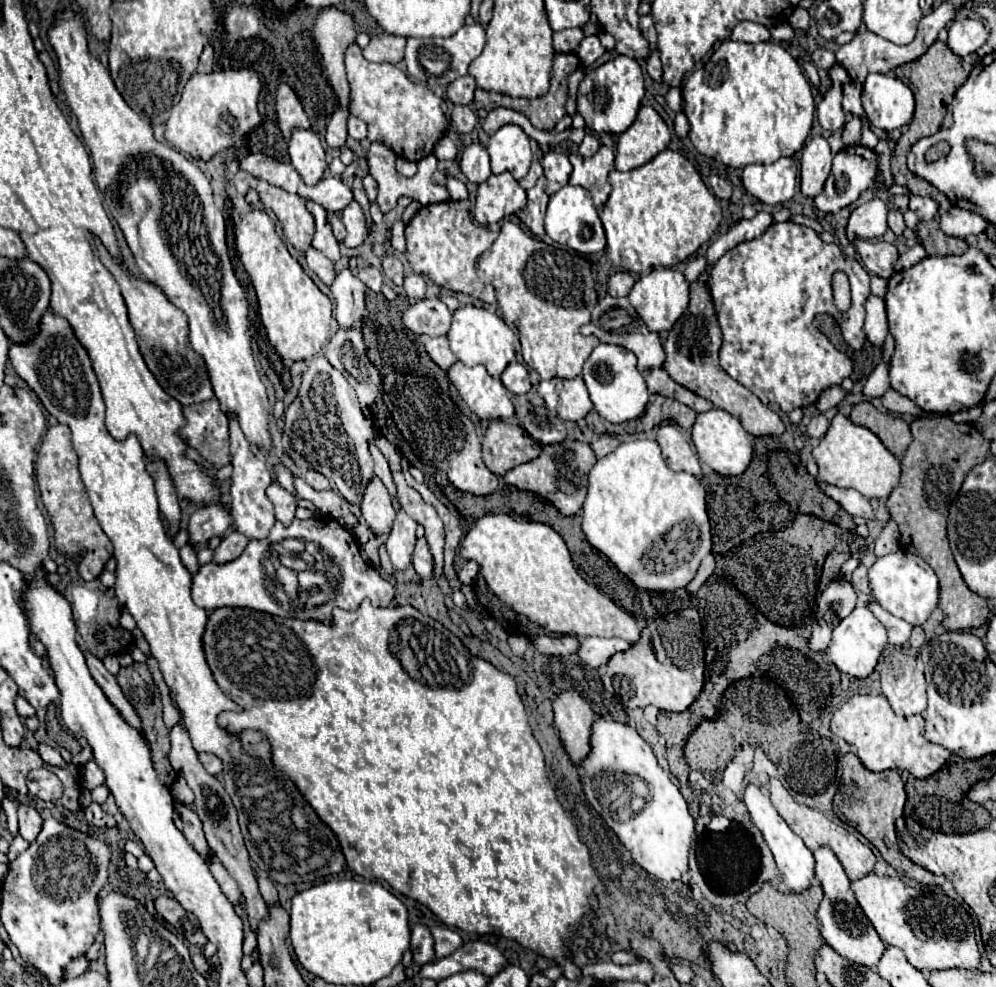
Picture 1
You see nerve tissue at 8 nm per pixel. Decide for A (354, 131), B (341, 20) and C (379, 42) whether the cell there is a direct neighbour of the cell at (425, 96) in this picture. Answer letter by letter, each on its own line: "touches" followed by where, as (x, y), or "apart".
A: touches (361, 120)
B: touches (346, 74)
C: touches (377, 62)

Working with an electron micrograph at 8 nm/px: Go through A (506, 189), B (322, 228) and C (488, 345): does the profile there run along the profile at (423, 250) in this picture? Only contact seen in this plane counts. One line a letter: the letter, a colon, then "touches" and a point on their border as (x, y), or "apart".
A: touches (476, 220)
B: apart
C: touches (485, 305)

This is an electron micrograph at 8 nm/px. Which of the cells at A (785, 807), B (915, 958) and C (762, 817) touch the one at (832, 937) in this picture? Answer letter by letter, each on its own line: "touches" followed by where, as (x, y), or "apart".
A: touches (837, 860)
B: touches (866, 916)
C: touches (814, 864)

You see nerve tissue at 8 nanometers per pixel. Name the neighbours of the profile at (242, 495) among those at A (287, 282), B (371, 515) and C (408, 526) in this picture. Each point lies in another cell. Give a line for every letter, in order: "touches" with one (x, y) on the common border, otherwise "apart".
A: apart
B: apart
C: apart

